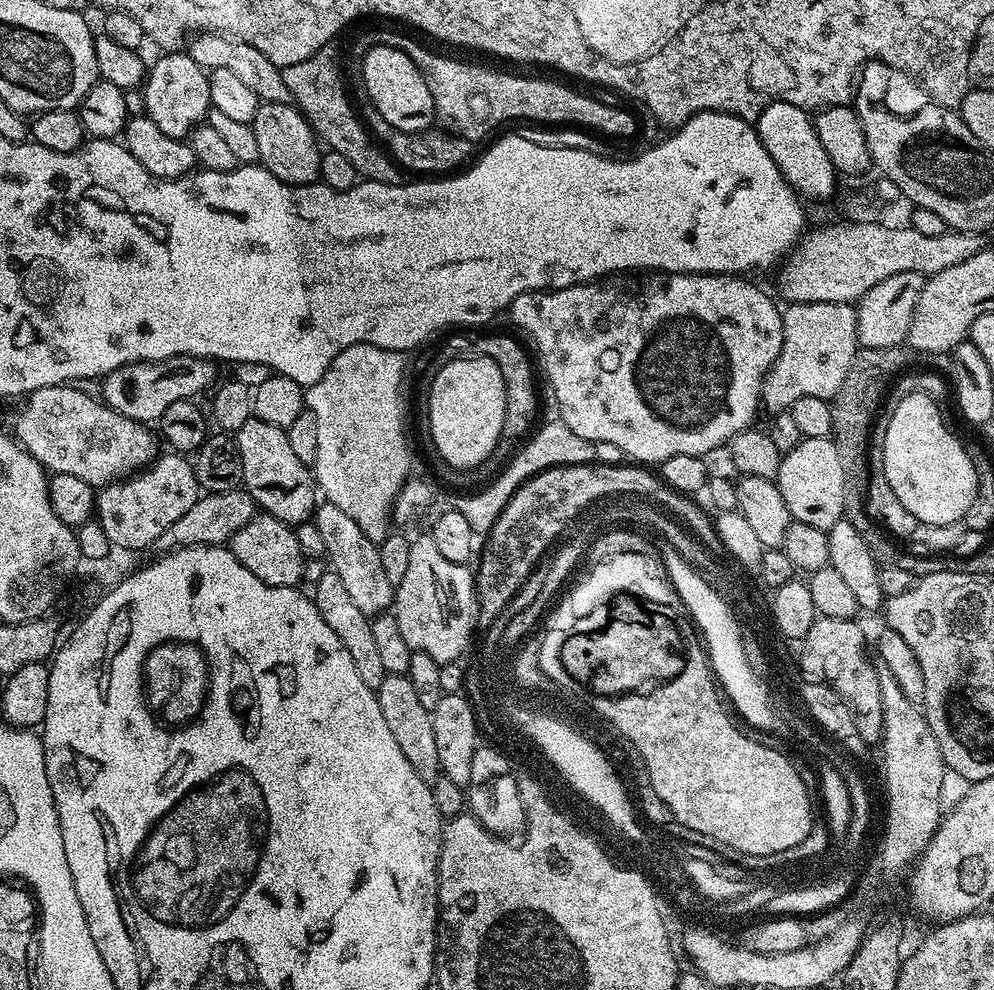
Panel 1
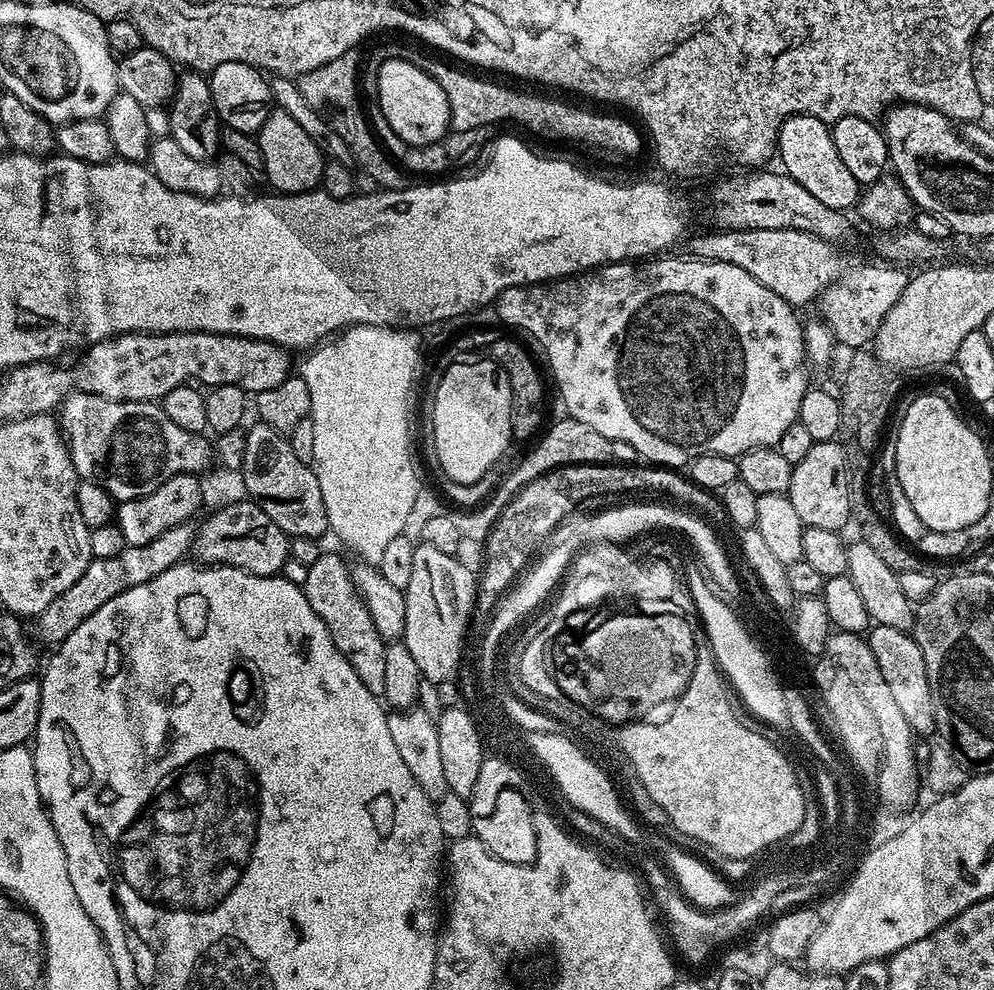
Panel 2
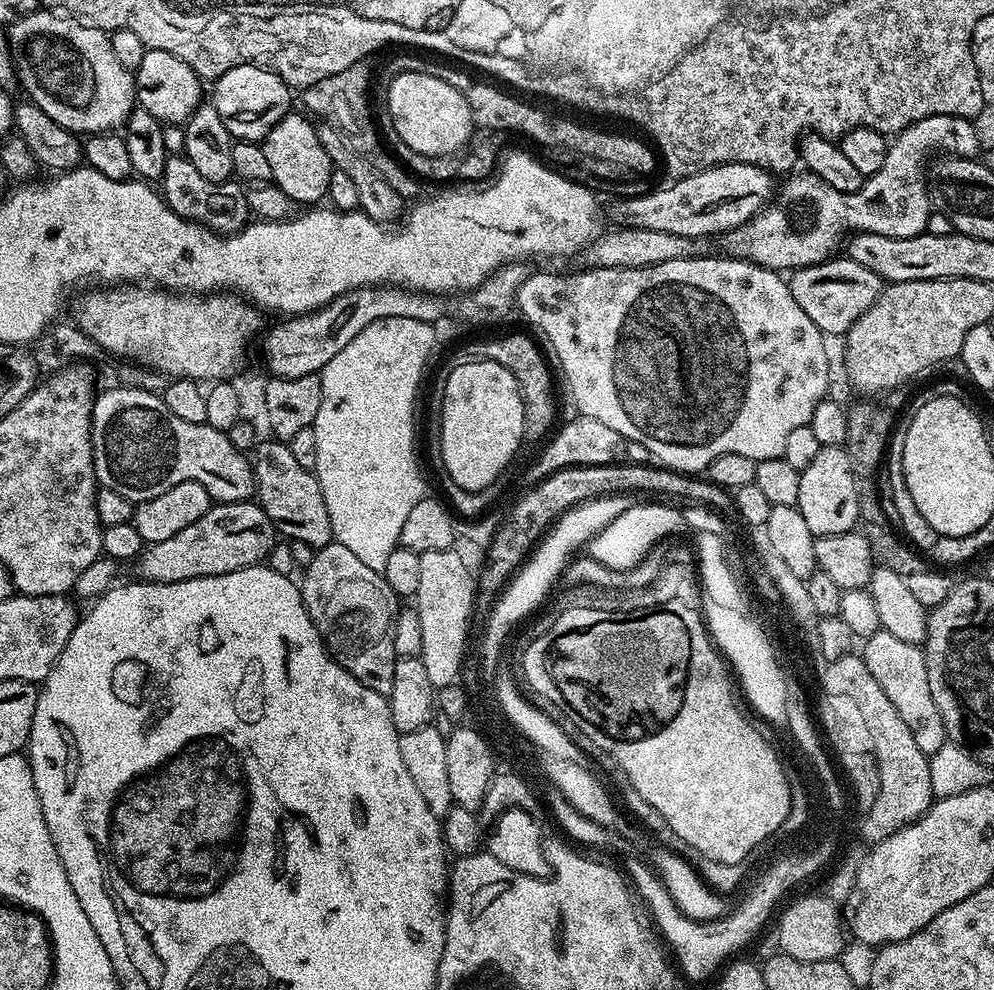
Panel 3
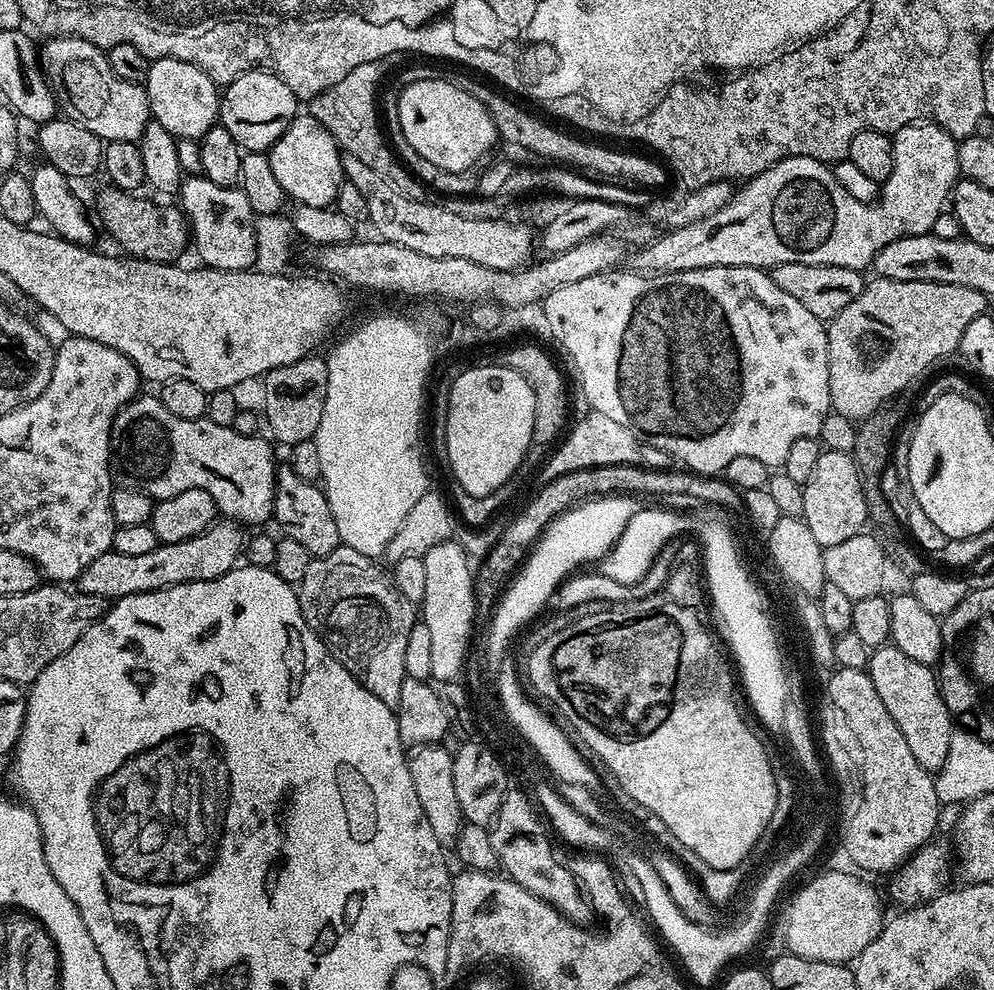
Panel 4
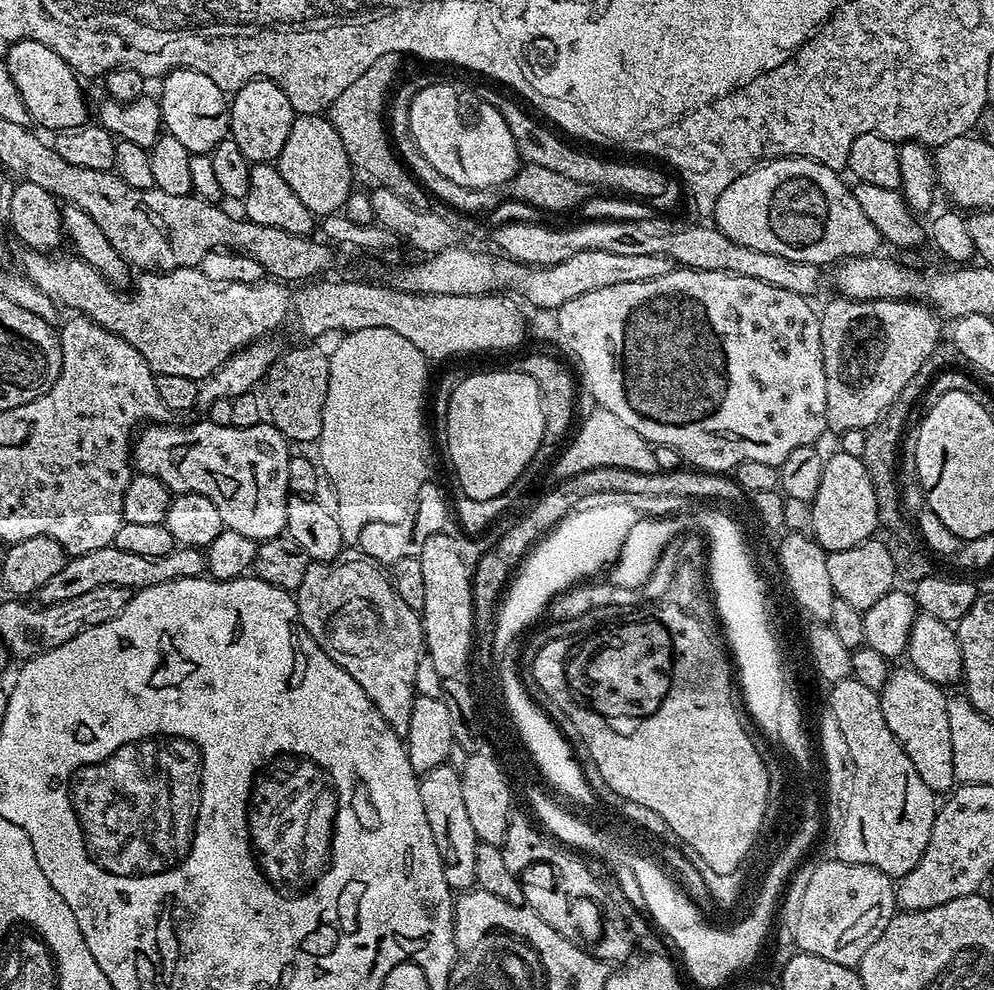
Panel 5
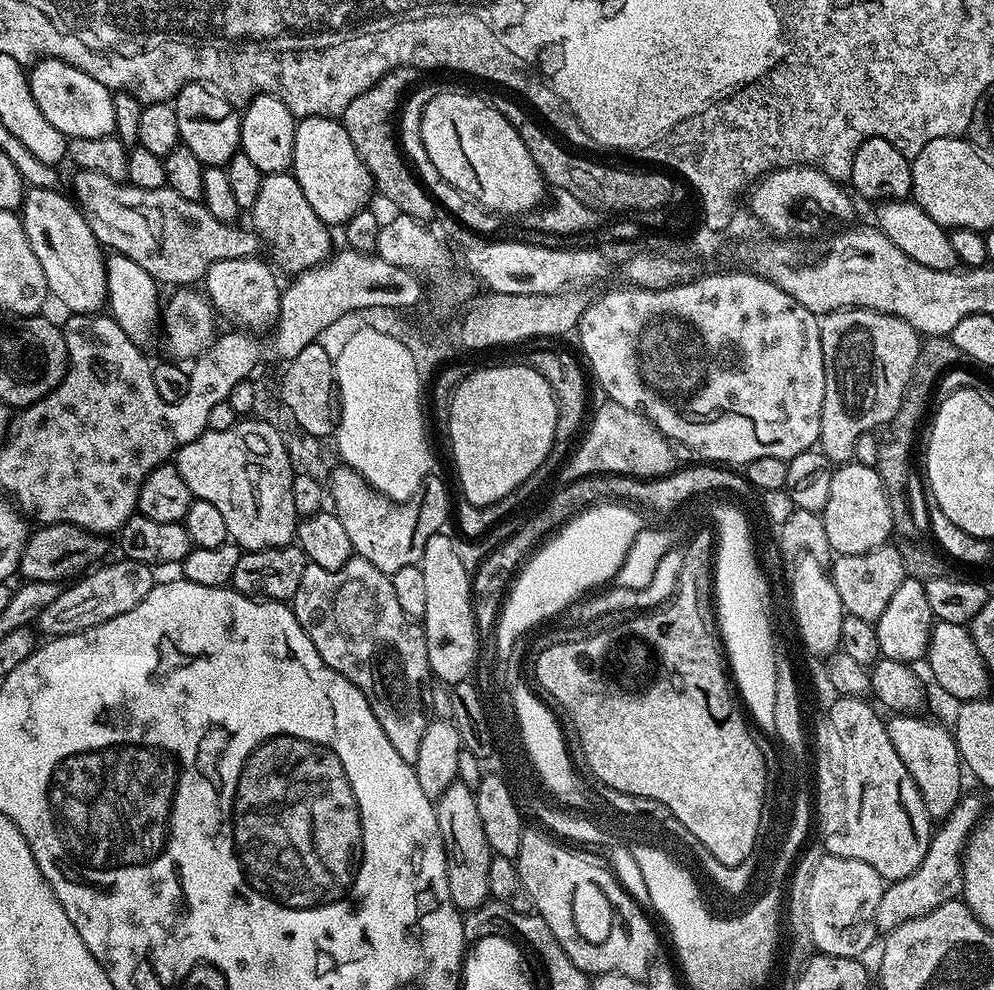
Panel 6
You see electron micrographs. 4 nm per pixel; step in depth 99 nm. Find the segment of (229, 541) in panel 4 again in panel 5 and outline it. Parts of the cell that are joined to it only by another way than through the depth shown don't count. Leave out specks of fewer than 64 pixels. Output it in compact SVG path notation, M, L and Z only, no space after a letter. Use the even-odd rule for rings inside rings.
M109 546L102 550L90 550L90 554L71 557L68 563L62 566L62 570L58 570L58 574L49 578L46 586L34 593L34 600L40 606L65 604L70 602L70 598L82 598L82 594L90 594L90 590L98 590L102 586L122 586L129 590L139 590L171 580L204 576L205 572L206 556L198 548L177 546L162 558L142 558L142 554L129 554L127 550Z

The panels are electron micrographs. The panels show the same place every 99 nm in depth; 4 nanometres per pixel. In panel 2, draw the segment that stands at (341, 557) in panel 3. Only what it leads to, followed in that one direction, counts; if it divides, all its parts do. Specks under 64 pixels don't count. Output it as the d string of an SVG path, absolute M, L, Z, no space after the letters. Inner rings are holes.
M325 551L318 558L318 562L308 565L306 582L303 584L306 602L322 618L326 630L334 638L334 646L338 646L340 653L354 666L354 674L362 678L362 686L370 690L377 698L383 697L386 690L386 681L382 678L382 669L386 666L386 650L388 644L380 636L370 610L356 588L351 578L349 565L344 565L344 560L334 553Z

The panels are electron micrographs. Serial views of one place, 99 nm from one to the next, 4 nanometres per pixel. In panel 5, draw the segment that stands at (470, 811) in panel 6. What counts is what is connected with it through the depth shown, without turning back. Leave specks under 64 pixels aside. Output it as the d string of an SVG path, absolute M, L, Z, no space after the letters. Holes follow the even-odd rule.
M448 763L440 764L434 770L423 773L419 781L422 810L426 810L426 822L430 822L430 834L434 834L434 846L438 846L438 854L442 858L442 870L448 887L456 894L469 891L476 882L474 850L478 841L462 799L460 773Z

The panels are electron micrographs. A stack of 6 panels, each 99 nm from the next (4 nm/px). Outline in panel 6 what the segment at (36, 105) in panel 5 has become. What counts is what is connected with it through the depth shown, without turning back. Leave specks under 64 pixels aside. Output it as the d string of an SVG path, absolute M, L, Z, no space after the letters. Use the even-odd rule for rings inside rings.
M40 58L28 72L30 94L38 102L38 110L62 134L71 139L102 138L115 133L113 93L102 82L90 78L82 70L61 60Z

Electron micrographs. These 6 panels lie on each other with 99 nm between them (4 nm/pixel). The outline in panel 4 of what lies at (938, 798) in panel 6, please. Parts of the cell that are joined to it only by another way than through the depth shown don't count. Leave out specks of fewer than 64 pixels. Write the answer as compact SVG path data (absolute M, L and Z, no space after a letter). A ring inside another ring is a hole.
M891 642L871 649L866 671L870 682L874 682L874 690L878 690L878 698L882 698L882 706L886 706L890 718L894 718L898 725L898 730L902 730L902 738L906 738L906 746L910 746L910 754L914 754L918 766L933 774L939 772L942 766L946 766L946 754L950 750L950 738L954 731L954 717L940 693L937 673L929 665L914 662L914 658L902 654L902 650L898 650Z

